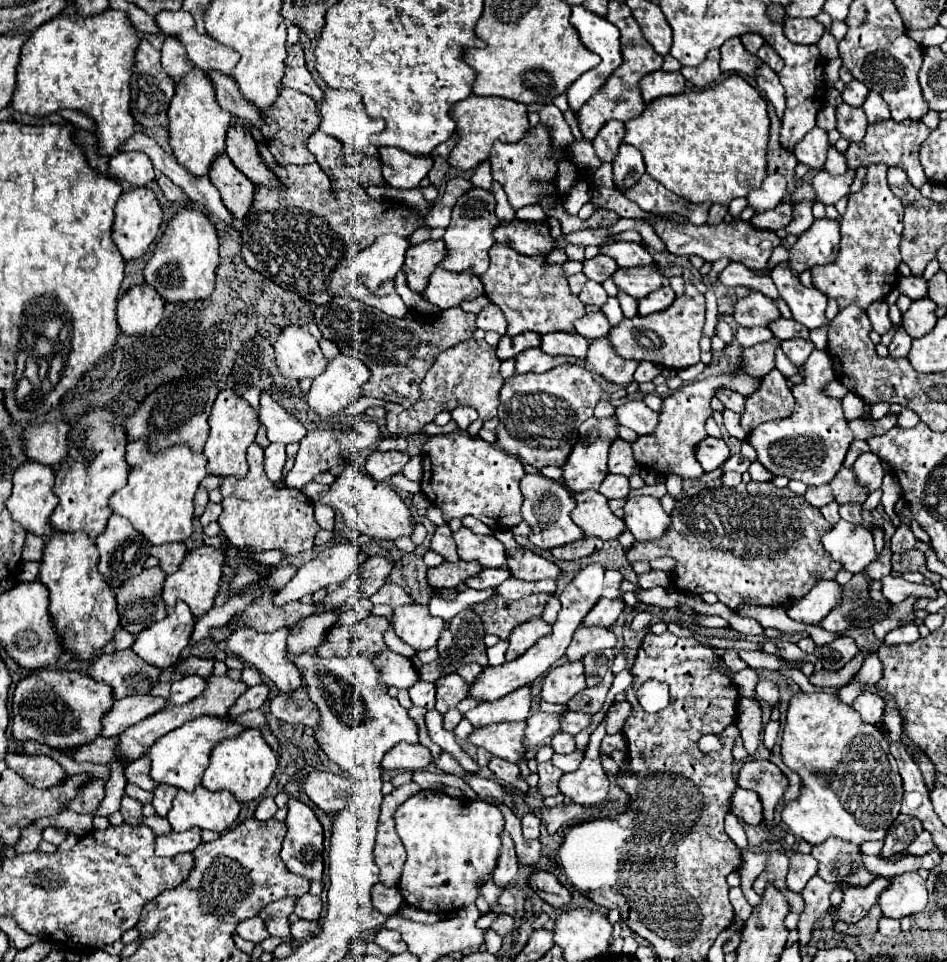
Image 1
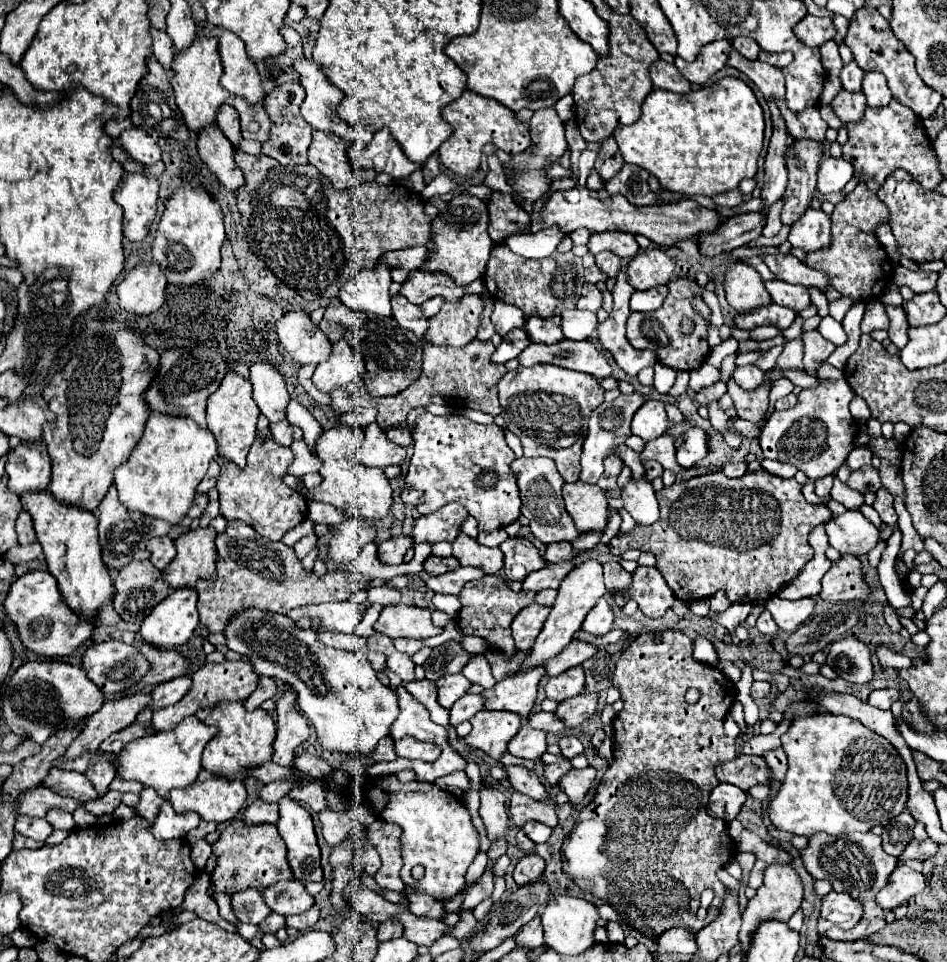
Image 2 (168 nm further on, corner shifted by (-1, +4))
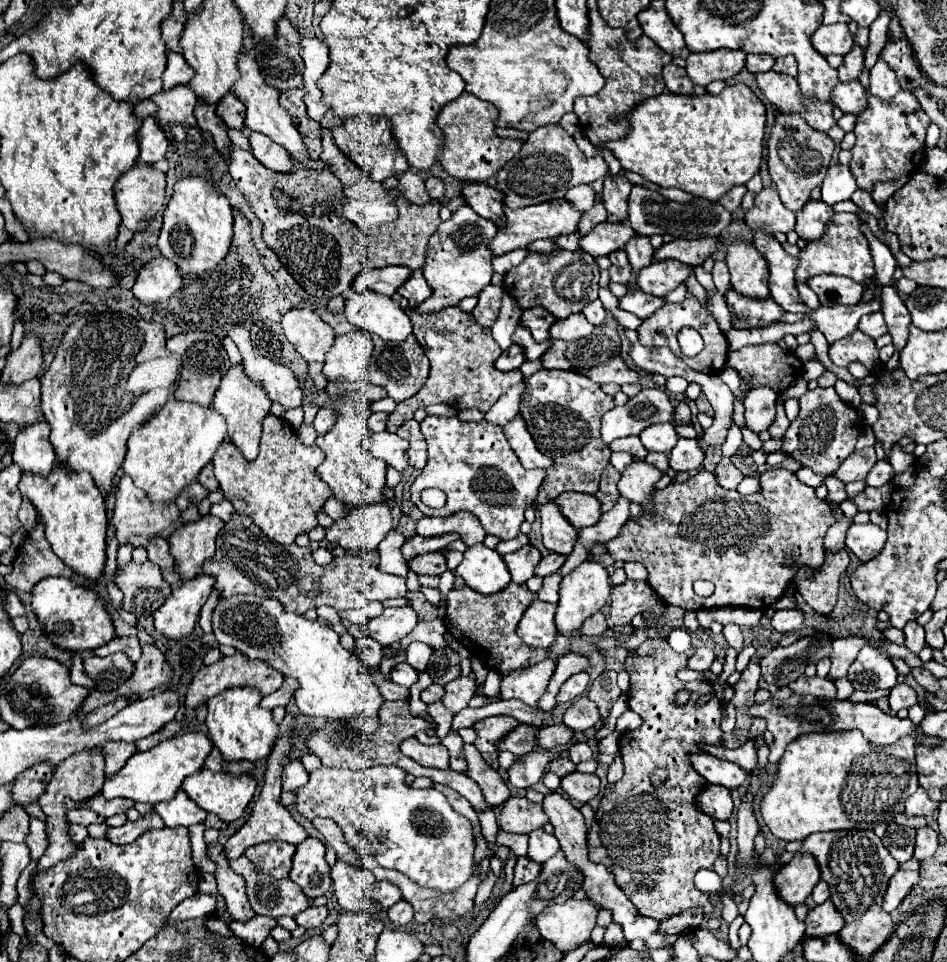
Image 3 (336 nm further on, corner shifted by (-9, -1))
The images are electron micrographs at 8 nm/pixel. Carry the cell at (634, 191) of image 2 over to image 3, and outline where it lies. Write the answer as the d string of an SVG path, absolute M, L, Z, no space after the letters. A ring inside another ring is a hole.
M633 186L629 196L629 224L637 234L653 236L653 234L669 234L673 238L717 238L731 224L731 212L723 208L719 202L711 202L705 198L693 198L687 204L671 202L663 198L655 190L647 190L643 186Z

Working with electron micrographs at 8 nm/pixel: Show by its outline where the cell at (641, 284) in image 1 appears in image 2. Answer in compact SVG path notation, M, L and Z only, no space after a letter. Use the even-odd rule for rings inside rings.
M641 251L629 261L627 277L635 289L647 291L657 285L665 285L673 277L673 267L675 263L665 255L665 251Z

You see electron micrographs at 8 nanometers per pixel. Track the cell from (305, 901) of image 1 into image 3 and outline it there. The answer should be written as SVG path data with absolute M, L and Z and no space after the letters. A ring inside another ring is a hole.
M245 856L231 860L229 864L239 876L243 876L247 898L255 914L271 918L297 916L297 912L309 906L309 900L305 900L305 894L293 884L293 880L275 880L259 872Z

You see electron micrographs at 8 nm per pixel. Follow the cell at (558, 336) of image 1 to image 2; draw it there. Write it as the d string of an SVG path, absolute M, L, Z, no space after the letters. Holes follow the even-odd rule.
M531 315L531 319L525 323L525 331L527 331L531 343L555 345L565 339L561 333L561 319L559 317L539 319L537 315Z

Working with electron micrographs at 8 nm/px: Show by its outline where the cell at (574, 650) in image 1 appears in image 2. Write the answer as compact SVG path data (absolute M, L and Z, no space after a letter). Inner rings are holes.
M573 639L573 643L569 643L569 647L565 647L565 651L561 651L561 655L557 655L557 659L549 659L549 663L545 663L545 671L551 677L559 675L575 665L581 665L585 659L589 659L595 653L597 653L595 645L591 645L587 641Z

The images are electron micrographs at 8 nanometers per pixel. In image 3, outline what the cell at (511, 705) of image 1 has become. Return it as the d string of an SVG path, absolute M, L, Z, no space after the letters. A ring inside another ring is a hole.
M543 660L533 666L517 668L509 676L501 680L501 696L503 698L517 698L533 708L537 708L537 700L545 694L549 678L555 670L553 660Z

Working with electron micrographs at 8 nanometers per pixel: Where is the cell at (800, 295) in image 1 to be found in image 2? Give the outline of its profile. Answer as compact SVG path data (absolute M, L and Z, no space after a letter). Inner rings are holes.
M823 317L819 323L819 333L829 339L835 345L843 345L847 341L847 335L843 331L843 325L839 321L835 321L833 317Z

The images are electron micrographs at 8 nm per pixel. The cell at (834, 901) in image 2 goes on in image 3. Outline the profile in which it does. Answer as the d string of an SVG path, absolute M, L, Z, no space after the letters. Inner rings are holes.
M827 900L819 906L815 906L813 910L809 910L807 918L805 918L807 930L805 936L813 938L813 936L829 936L829 934L837 934L841 924L845 924L841 920L841 914L833 908L833 902Z

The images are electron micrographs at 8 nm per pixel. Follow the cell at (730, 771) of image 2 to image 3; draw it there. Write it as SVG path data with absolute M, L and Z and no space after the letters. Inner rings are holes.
M693 752L689 754L689 762L703 780L707 780L709 784L721 784L729 790L739 788L747 778L747 772L743 768L739 768L737 764L719 760L711 754Z

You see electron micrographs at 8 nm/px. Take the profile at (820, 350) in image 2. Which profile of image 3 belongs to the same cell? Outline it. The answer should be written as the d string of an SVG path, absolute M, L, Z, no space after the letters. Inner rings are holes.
M855 330L853 334L837 340L833 346L829 346L829 356L833 364L847 368L851 362L861 362L867 370L875 372L881 366L879 350L867 334L861 330Z

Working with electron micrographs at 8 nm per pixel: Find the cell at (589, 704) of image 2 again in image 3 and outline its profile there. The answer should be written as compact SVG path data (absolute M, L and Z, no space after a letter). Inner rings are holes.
M555 724L555 726L545 726L535 734L535 744L541 750L551 750L555 746L567 744L573 738L573 730L567 728L565 724Z

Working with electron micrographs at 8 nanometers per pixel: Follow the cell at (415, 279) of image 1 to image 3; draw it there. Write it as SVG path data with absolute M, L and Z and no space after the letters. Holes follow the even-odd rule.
M401 266L369 268L355 278L351 288L355 292L377 292L377 294L393 296L397 288L409 278L409 272L411 272L409 268L401 268Z

